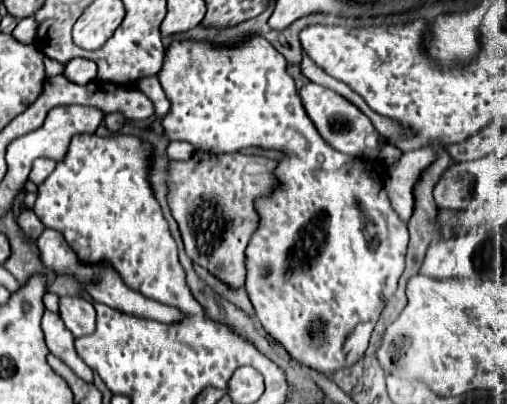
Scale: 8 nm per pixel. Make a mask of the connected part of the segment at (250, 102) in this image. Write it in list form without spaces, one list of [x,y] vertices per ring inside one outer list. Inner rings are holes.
[[[252,36],[252,40],[248,40],[248,42],[244,42],[236,48],[212,48],[204,42],[176,40],[176,42],[172,42],[170,50],[166,52],[164,66],[158,74],[158,80],[160,80],[168,100],[172,104],[170,114],[162,120],[164,134],[170,140],[186,140],[196,150],[216,152],[216,154],[218,152],[238,152],[240,148],[246,148],[246,146],[260,146],[260,148],[278,150],[278,152],[284,154],[284,158],[274,168],[278,184],[274,186],[274,190],[268,196],[264,196],[264,198],[260,196],[254,202],[256,204],[256,214],[258,214],[258,226],[252,234],[252,242],[246,248],[246,294],[248,294],[248,298],[250,298],[250,302],[255,308],[255,313],[258,314],[258,320],[260,320],[262,328],[274,340],[278,340],[294,360],[298,360],[300,364],[306,364],[310,368],[316,368],[324,374],[330,374],[330,372],[334,372],[338,368],[344,368],[344,366],[354,366],[362,358],[362,354],[366,352],[370,334],[376,326],[376,320],[378,320],[382,308],[386,306],[388,298],[396,292],[398,278],[404,270],[404,254],[406,254],[406,246],[408,246],[408,228],[404,226],[404,222],[400,222],[400,218],[396,218],[396,212],[390,206],[390,200],[386,196],[384,186],[370,178],[370,174],[366,172],[366,162],[364,160],[344,156],[344,154],[332,150],[332,146],[328,146],[320,138],[318,130],[312,126],[312,120],[308,118],[308,114],[302,108],[302,102],[300,102],[298,92],[296,92],[294,80],[286,72],[284,56],[278,50],[274,50],[272,44],[266,42],[260,36]],[[264,266],[270,268],[268,276],[264,276]]]

